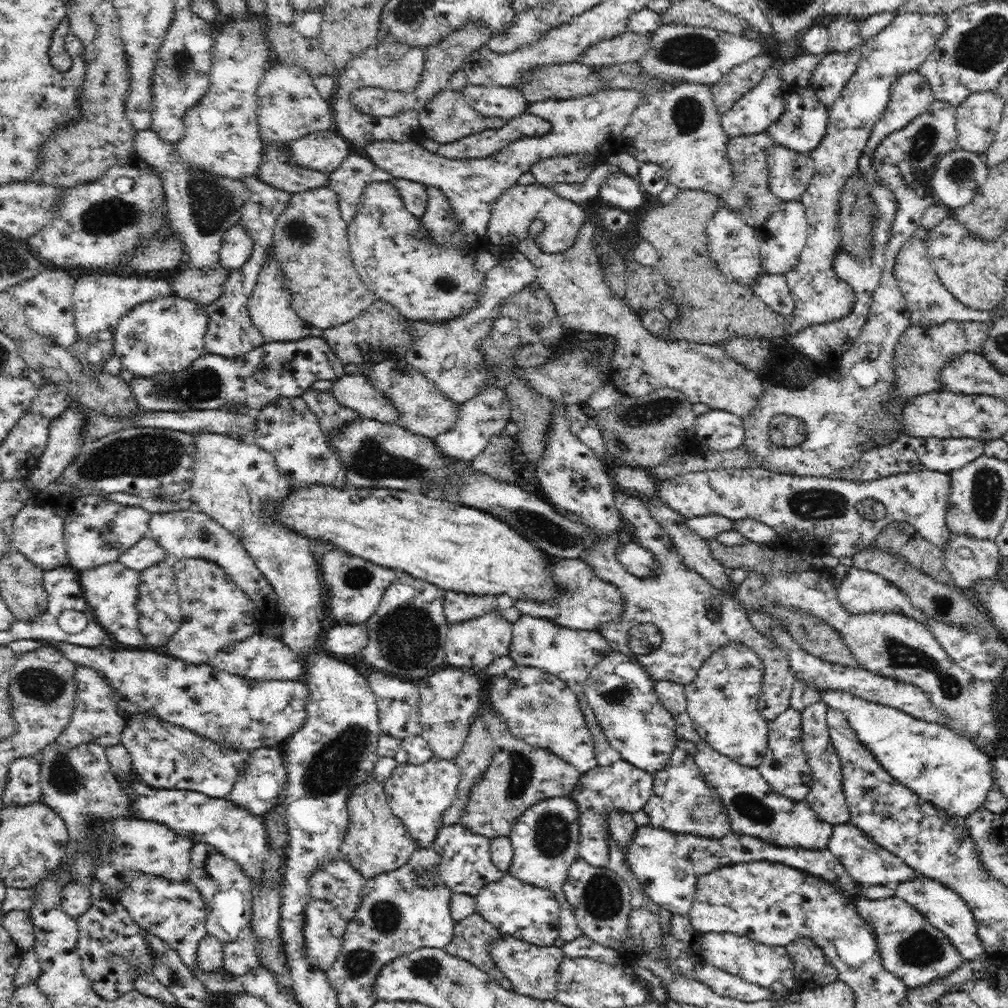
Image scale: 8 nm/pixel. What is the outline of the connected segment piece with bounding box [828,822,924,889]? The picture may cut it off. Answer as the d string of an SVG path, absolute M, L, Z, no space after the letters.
M850 822L834 826L830 842L828 842L828 850L837 860L840 860L850 877L856 880L861 887L882 884L896 889L901 882L924 878L924 875L907 866L899 857L896 857L896 854L873 842L868 834Z

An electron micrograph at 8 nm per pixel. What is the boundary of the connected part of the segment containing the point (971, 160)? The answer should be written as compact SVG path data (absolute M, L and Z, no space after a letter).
M958 146L952 152L945 154L937 163L937 168L932 175L931 185L938 203L947 205L950 210L972 202L976 190L986 182L989 168L983 155L973 153Z

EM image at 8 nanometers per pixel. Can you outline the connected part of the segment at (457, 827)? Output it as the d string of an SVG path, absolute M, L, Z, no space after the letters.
M461 822L450 826L440 825L440 830L434 840L434 850L440 854L440 866L436 874L422 876L419 883L422 886L444 884L446 889L454 892L465 893L476 897L479 890L486 884L502 879L506 872L494 866L490 853L491 840L487 837L476 835Z

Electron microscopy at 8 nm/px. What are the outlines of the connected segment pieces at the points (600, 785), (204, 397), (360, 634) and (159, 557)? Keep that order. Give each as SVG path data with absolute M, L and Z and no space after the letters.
M620 759L610 766L597 765L580 776L576 788L569 794L578 809L580 841L578 858L591 866L609 867L607 818L612 811L636 812L643 808L652 794L654 775Z
M309 336L298 341L265 342L238 359L206 353L182 372L156 374L152 378L135 376L131 386L134 399L144 411L184 412L238 405L256 413L280 398L303 397L316 381L338 381L344 374L343 368L324 337Z
M336 623L324 633L324 645L320 646L326 653L342 658L346 654L358 654L368 645L368 638L364 625Z
M141 538L132 548L128 548L124 554L119 554L116 558L120 563L137 571L170 559L154 538Z

